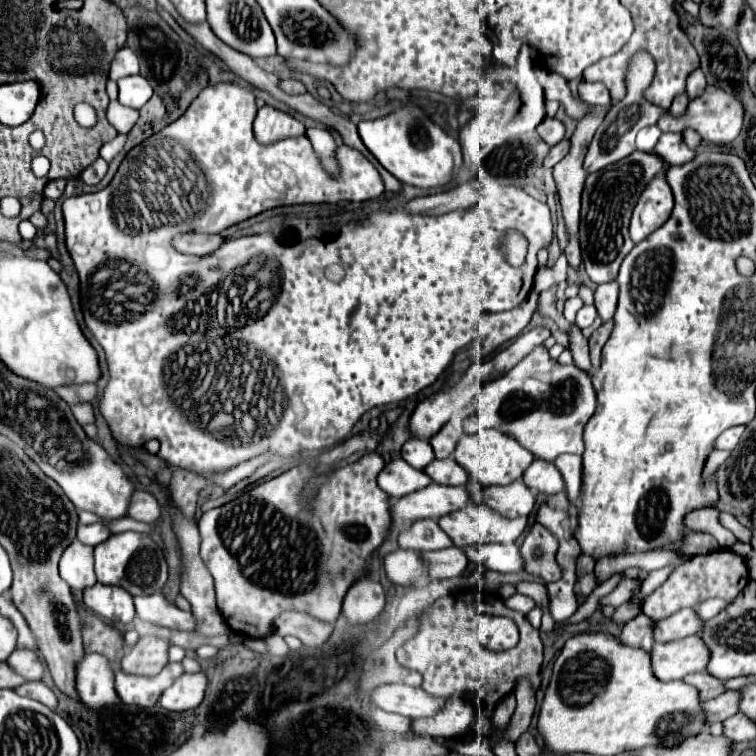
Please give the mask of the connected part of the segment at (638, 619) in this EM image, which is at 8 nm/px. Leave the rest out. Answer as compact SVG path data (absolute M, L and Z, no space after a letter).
M639 614L635 616L633 620L629 620L621 632L621 640L629 646L635 646L635 648L643 648L643 650L651 650L653 644L655 644L655 638L653 638L653 626L655 626L655 620L645 616L645 614Z

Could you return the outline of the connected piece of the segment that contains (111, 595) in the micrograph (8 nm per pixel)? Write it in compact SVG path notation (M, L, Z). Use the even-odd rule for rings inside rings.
M95 584L83 590L83 606L111 624L131 624L135 620L133 598L121 586Z

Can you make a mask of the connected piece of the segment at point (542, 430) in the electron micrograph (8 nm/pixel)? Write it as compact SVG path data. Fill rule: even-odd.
M541 344L505 376L481 386L475 414L483 428L497 428L515 438L535 458L551 462L565 452L583 454L581 432L593 416L595 404L591 374L575 364L559 364Z

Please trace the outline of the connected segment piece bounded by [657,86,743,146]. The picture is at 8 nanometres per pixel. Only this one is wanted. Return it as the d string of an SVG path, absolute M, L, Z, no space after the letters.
M707 86L705 92L689 102L689 108L681 114L681 116L673 116L671 112L663 114L659 118L659 128L663 133L667 132L683 132L687 128L695 130L705 142L709 144L717 144L717 146L729 146L741 132L741 124L743 124L743 108L739 104L739 100L731 94L727 94L725 90L717 88L717 86Z

